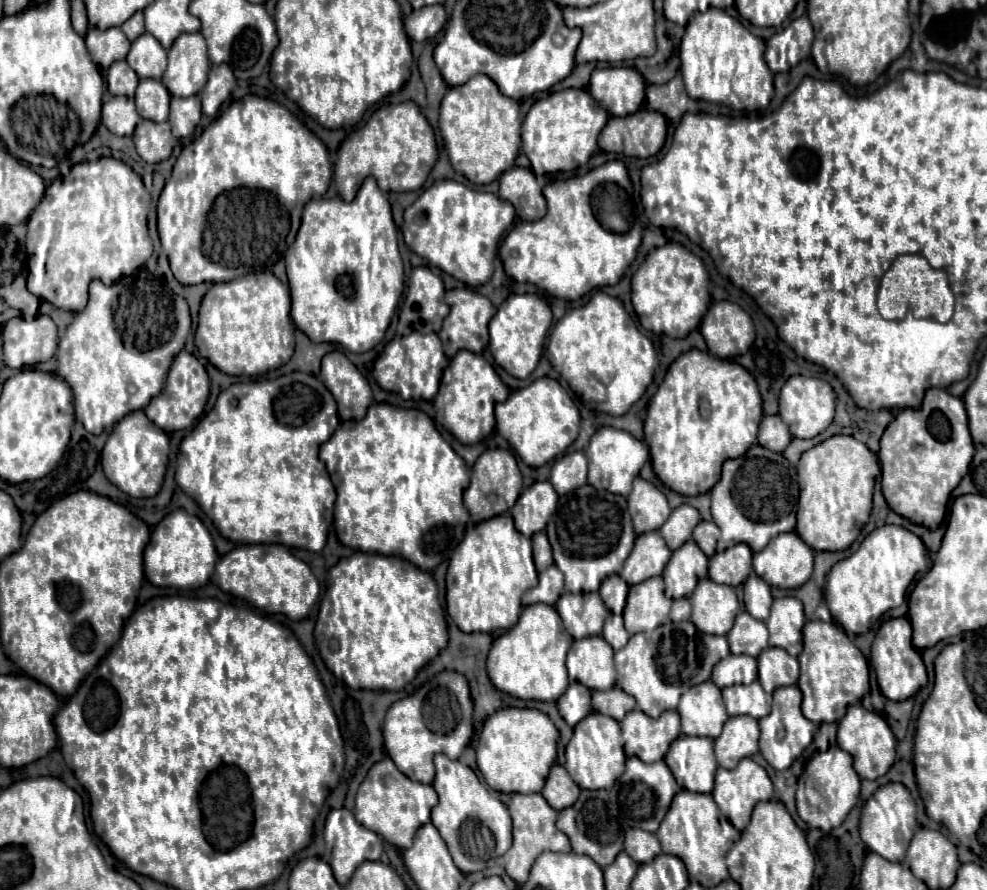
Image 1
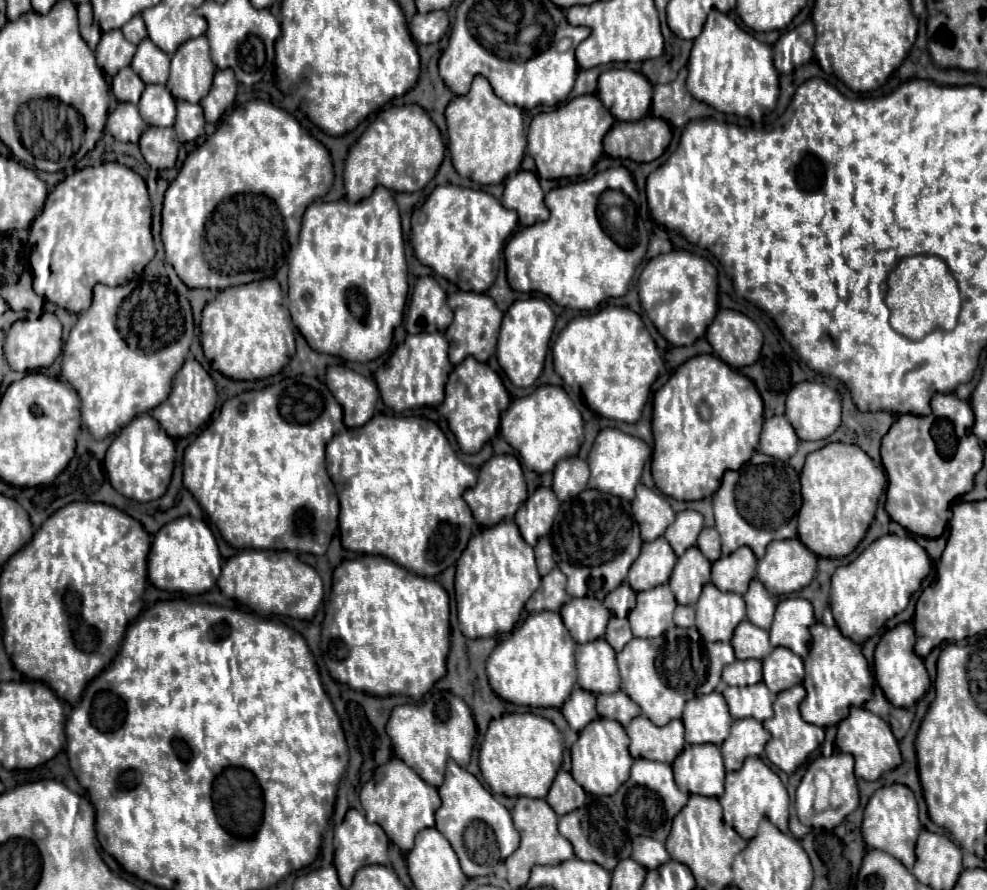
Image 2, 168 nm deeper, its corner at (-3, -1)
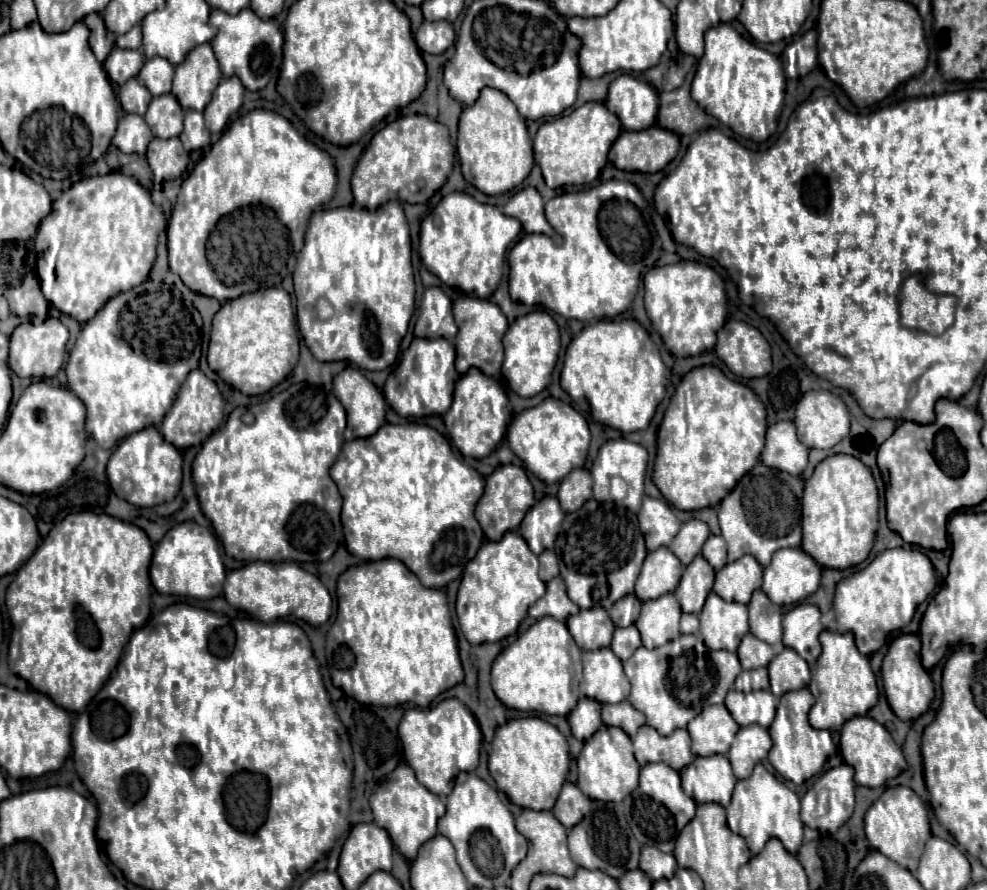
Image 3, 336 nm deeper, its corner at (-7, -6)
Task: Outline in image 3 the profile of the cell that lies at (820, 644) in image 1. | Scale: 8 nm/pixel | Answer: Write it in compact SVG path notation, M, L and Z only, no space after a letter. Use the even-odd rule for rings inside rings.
M824 630L820 636L822 654L818 656L812 668L810 688L816 694L816 704L810 710L808 718L814 728L820 730L840 730L842 724L854 716L864 716L878 702L878 686L876 676L870 668L866 656L862 656L854 644L854 636L850 632L830 632Z

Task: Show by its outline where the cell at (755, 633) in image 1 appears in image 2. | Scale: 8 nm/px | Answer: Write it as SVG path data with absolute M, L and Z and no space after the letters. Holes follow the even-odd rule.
M742 621L736 631L734 639L730 641L736 653L736 659L764 659L774 649L768 641L768 633L750 621Z

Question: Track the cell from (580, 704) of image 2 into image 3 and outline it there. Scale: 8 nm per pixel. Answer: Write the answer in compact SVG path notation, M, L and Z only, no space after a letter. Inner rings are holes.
M580 698L574 712L570 712L568 716L572 734L580 740L586 742L600 726L602 726L602 718L600 718L600 704L596 700L590 698Z

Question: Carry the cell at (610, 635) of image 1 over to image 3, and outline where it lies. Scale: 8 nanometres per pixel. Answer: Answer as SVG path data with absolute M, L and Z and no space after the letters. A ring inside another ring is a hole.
M630 626L630 628L616 628L614 630L614 638L612 638L610 648L614 650L614 654L620 660L628 660L638 646L642 646L642 642L640 642L640 634L638 634L638 630L634 626Z

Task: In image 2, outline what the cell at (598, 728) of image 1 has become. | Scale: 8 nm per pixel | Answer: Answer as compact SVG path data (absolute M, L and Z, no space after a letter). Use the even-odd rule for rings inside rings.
M594 719L590 727L580 731L580 739L572 745L572 777L592 795L614 795L618 787L630 777L634 759L628 753L628 735L620 723L612 719Z

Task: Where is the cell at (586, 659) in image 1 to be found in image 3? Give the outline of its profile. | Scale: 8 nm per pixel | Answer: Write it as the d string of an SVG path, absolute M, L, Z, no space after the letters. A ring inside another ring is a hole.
M600 648L594 652L582 652L584 696L598 702L622 702L630 694L630 682L624 674L622 662L610 652L610 648Z

